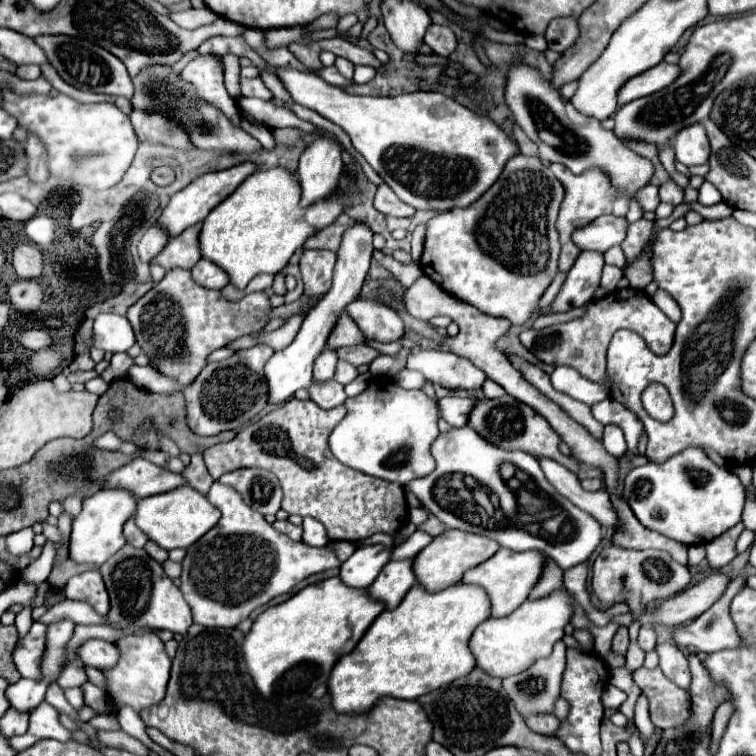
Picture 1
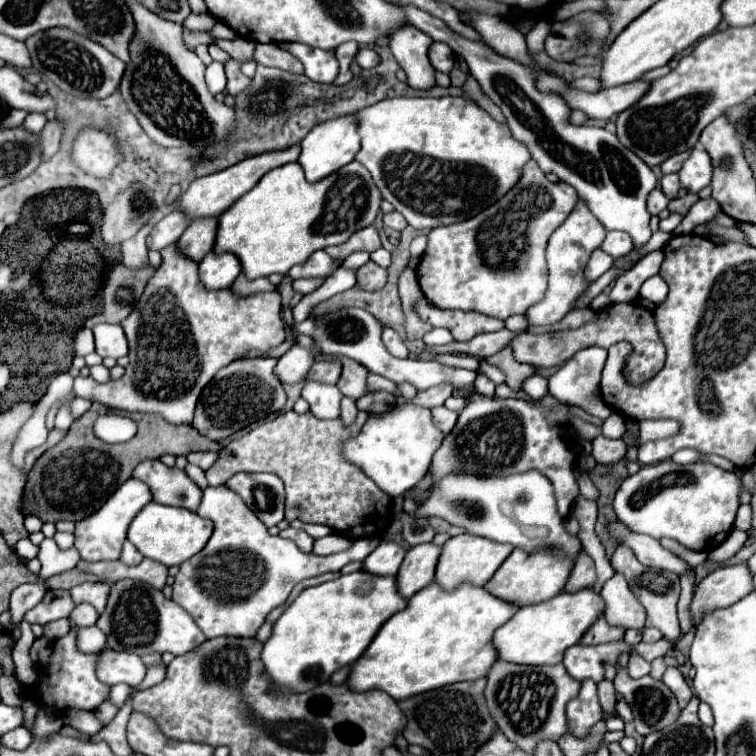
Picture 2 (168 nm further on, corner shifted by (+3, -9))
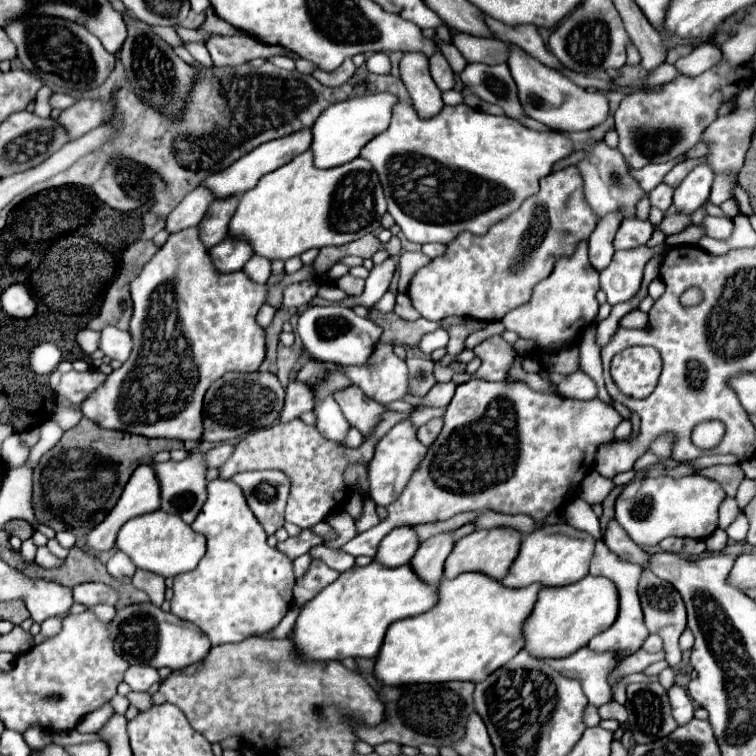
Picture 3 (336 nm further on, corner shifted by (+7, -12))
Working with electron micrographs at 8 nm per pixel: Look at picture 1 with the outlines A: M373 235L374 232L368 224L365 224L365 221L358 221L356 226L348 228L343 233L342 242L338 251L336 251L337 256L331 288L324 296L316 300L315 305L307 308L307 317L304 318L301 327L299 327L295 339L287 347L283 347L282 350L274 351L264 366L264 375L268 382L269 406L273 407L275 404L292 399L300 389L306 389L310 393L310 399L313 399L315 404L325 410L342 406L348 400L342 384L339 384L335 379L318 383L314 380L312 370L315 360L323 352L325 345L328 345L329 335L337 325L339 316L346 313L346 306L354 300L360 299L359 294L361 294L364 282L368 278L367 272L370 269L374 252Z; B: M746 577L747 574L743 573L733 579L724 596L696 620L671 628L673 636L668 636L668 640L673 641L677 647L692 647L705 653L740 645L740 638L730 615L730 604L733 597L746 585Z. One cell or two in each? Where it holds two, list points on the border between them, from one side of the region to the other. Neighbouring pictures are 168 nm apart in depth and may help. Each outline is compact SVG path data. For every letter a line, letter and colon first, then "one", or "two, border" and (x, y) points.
A: one
B: one

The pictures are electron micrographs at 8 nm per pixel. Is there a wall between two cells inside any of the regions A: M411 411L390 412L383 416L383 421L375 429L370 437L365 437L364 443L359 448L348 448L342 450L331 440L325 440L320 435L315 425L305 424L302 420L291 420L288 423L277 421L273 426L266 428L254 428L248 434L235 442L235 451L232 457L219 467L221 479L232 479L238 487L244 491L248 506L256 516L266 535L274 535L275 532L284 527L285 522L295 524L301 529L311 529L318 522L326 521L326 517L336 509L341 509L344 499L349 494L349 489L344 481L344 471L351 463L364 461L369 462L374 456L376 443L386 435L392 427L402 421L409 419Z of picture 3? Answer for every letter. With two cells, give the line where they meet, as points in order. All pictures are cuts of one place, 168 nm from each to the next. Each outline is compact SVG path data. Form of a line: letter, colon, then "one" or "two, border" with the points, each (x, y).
A: two, border (230, 478), (240, 471), (247, 470), (283, 471), (290, 480), (284, 508), (285, 521)

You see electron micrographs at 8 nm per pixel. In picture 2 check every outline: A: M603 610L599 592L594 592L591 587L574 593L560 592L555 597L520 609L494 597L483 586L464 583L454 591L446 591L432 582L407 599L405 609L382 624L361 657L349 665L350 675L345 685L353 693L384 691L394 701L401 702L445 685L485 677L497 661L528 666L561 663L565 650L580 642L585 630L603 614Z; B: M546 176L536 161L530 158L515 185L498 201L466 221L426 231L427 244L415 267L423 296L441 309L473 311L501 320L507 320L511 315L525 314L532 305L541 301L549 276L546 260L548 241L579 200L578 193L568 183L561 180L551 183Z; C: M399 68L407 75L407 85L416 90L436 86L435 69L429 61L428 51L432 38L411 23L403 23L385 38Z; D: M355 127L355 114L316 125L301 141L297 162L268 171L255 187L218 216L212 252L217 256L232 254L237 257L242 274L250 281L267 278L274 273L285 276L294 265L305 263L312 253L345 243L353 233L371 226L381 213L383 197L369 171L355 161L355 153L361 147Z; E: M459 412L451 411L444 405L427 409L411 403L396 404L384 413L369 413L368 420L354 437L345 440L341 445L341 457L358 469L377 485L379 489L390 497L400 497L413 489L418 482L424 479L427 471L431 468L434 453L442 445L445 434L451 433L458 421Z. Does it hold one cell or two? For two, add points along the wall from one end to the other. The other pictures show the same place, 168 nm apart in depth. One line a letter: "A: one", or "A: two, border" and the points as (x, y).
A: two, border (518, 608), (492, 634), (491, 643), (497, 654), (497, 660)
B: one
C: one
D: two, border (354, 160), (315, 182), (308, 182), (296, 163)
E: two, border (431, 409), (430, 412), (434, 424), (444, 434)

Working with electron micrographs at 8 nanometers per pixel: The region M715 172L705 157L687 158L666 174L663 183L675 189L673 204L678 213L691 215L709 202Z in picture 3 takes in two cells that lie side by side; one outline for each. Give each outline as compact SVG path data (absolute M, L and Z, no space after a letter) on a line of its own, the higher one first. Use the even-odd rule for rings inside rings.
M705 157L684 159L683 162L675 164L674 168L666 174L663 183L666 183L668 186L672 186L672 188L676 189L677 186L680 186L681 182L683 182L689 172L695 168L695 166L704 163L707 163Z
M708 163L695 166L674 191L673 204L678 213L691 215L709 202L715 172Z

